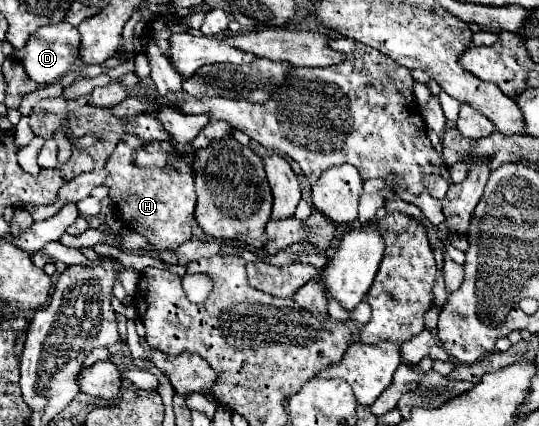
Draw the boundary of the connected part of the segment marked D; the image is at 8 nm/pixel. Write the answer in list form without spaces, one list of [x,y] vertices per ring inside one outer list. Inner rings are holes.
[[[62,21],[56,25],[46,25],[34,31],[30,39],[26,41],[26,47],[22,51],[16,51],[16,59],[22,63],[24,71],[34,79],[38,85],[50,85],[64,77],[64,73],[70,71],[72,63],[78,59],[78,47],[80,47],[80,33],[76,27],[70,27],[70,23]]]

